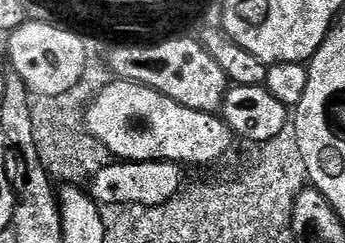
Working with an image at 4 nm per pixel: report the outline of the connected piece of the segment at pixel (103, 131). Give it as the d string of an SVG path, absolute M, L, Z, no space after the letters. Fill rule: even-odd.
M113 79L86 108L86 131L113 157L124 162L165 160L167 164L216 164L232 148L234 137L219 115L190 110L158 90L136 84L133 80Z

